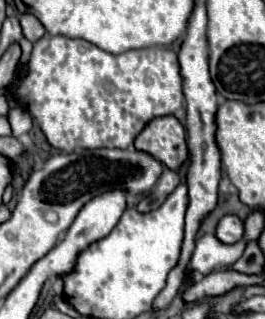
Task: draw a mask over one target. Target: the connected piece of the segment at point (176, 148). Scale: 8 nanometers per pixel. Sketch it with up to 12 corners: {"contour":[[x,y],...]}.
{"contour":[[173,115],[151,119],[135,147],[181,169],[185,127]]}

